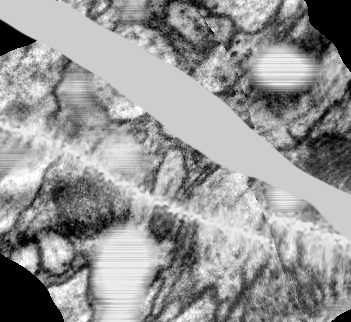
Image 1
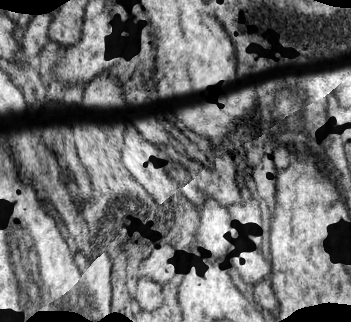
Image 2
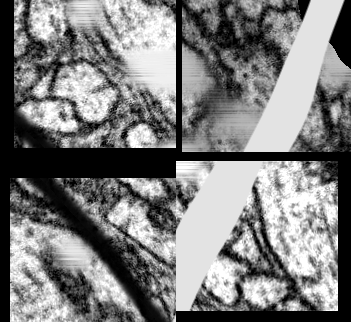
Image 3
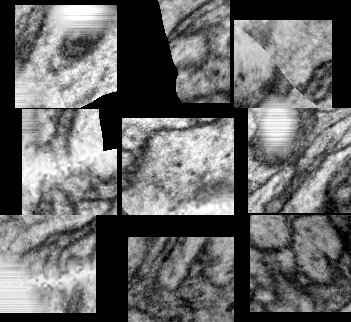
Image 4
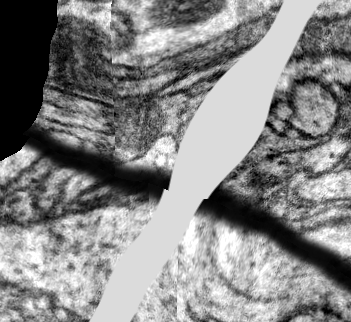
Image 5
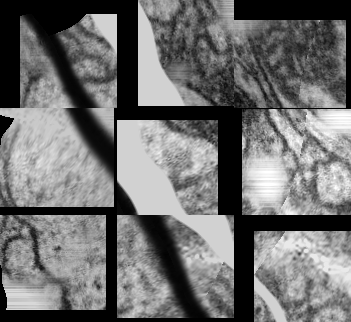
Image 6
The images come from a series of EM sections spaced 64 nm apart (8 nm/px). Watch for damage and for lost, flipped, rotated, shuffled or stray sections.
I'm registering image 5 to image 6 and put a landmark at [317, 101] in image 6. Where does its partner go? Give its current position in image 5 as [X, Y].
[182, 40]

